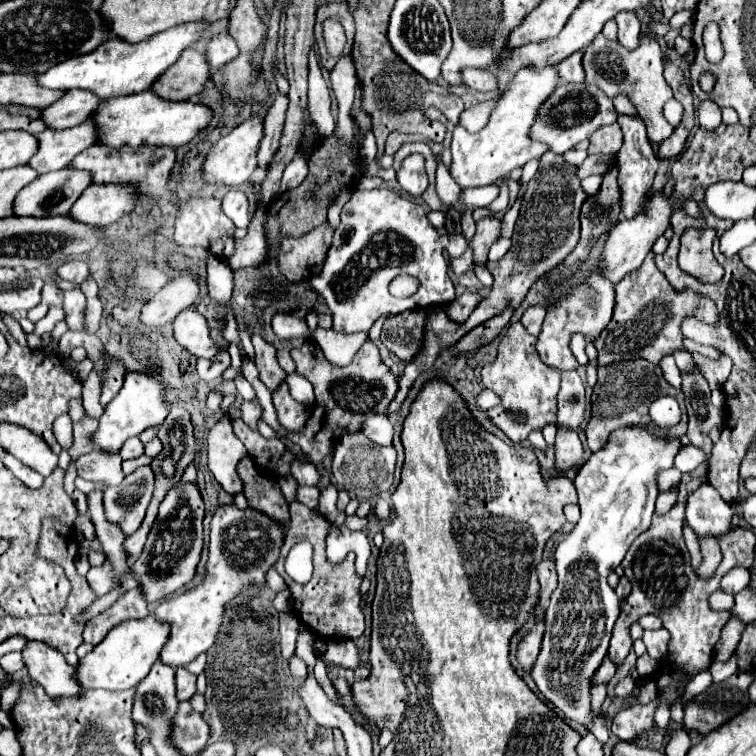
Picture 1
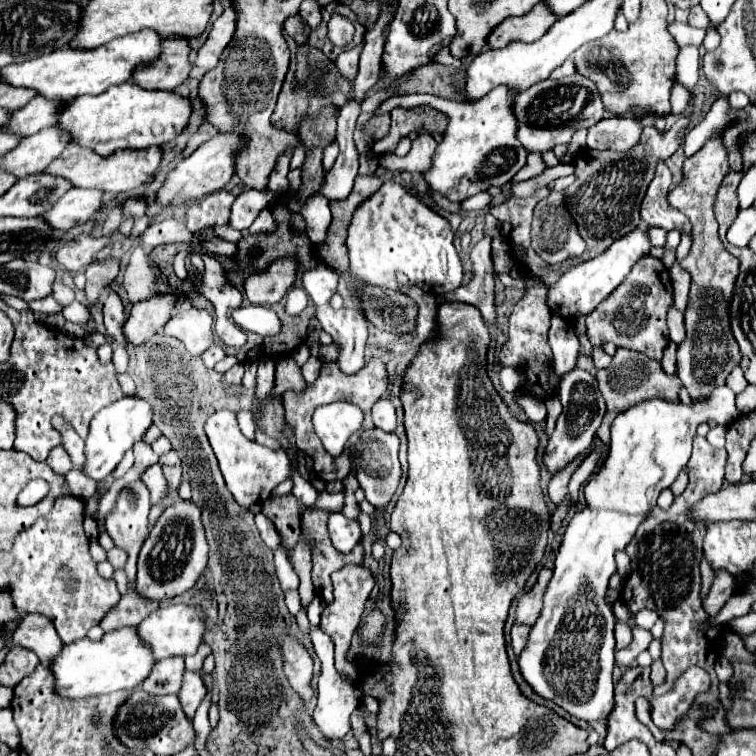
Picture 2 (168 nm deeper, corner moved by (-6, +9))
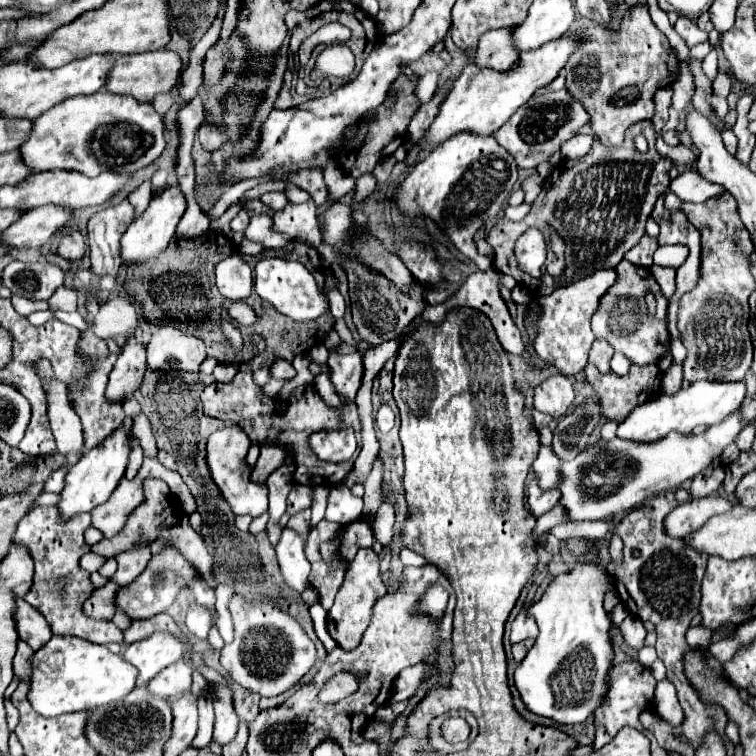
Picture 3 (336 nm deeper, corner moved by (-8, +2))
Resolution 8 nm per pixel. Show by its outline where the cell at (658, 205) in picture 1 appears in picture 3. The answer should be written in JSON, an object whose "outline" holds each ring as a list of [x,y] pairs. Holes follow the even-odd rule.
{"outline":[[[598,269],[590,277],[558,287],[552,295],[536,297],[536,301],[540,301],[540,309],[544,311],[542,313],[542,337],[538,333],[532,343],[540,363],[558,367],[566,375],[576,375],[586,367],[588,351],[594,341],[594,333],[590,329],[590,317],[596,311],[600,297],[614,285],[614,281],[616,281],[614,269]]]}

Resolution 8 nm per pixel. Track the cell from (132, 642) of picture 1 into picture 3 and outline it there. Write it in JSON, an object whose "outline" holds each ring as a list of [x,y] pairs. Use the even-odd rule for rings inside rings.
{"outline":[[[56,637],[42,645],[30,659],[30,691],[28,701],[42,717],[58,717],[64,713],[88,711],[126,697],[138,677],[138,669],[126,663],[122,655],[114,655],[104,645],[96,645],[78,637]]]}

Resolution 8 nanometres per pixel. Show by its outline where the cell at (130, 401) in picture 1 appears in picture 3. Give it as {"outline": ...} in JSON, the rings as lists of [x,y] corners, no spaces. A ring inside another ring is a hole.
{"outline":[[[126,429],[114,431],[102,445],[96,449],[90,449],[82,455],[82,459],[70,467],[64,479],[64,489],[60,493],[60,503],[56,505],[60,509],[60,517],[72,519],[80,513],[90,513],[94,507],[106,503],[112,495],[112,491],[118,487],[120,479],[124,477],[126,465],[130,455],[130,435]]]}

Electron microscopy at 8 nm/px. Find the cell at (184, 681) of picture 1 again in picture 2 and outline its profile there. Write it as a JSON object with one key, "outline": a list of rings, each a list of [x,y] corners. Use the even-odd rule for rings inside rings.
{"outline":[[[186,670],[178,698],[180,698],[182,710],[188,714],[188,718],[194,716],[194,712],[202,704],[204,696],[206,696],[206,686],[204,686],[204,680],[202,680],[202,672]]]}

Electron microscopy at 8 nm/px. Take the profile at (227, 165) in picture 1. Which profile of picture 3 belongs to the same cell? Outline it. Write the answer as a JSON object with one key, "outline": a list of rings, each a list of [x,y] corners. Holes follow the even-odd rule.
{"outline":[[[170,187],[162,195],[152,197],[148,209],[144,213],[140,213],[130,223],[130,227],[126,229],[126,233],[120,239],[122,261],[124,263],[142,263],[146,259],[152,259],[152,257],[158,257],[160,253],[164,253],[166,247],[168,247],[168,243],[170,243],[170,239],[176,233],[176,225],[182,219],[184,211],[186,211],[186,199],[180,193],[180,187]]]}

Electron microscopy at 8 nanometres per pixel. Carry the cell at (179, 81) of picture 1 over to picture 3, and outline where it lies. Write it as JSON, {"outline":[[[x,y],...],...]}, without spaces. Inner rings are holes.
{"outline":[[[158,49],[152,53],[138,53],[138,55],[118,55],[112,69],[108,71],[108,81],[104,89],[116,95],[132,95],[140,103],[152,101],[158,93],[168,93],[180,79],[182,61],[174,51]]]}

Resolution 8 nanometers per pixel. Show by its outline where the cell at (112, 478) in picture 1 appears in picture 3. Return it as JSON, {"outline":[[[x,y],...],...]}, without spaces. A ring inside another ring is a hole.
{"outline":[[[36,361],[36,371],[44,381],[46,401],[48,401],[48,421],[56,437],[60,453],[80,451],[84,447],[82,423],[76,411],[70,407],[66,397],[66,385],[54,377],[50,361]]]}

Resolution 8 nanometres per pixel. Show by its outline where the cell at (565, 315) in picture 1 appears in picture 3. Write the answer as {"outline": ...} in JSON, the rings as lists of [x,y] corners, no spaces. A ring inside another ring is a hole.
{"outline":[[[564,375],[548,377],[536,387],[534,407],[538,411],[550,413],[554,419],[562,419],[564,415],[568,415],[572,403],[574,403],[574,389],[570,379]]]}

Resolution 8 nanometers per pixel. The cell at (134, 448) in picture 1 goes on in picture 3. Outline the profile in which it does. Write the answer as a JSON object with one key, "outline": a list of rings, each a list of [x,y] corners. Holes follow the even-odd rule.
{"outline":[[[146,479],[144,481],[144,503],[130,515],[130,519],[128,519],[128,525],[124,527],[124,531],[122,533],[118,533],[116,537],[112,537],[112,539],[102,539],[100,543],[96,543],[96,545],[92,545],[92,551],[94,553],[98,553],[98,555],[102,555],[102,557],[114,557],[116,553],[120,553],[120,551],[124,551],[124,549],[130,549],[130,547],[134,547],[134,545],[138,545],[138,543],[152,543],[152,541],[156,541],[156,537],[158,537],[158,533],[162,531],[162,529],[168,529],[168,527],[174,527],[180,519],[180,515],[176,515],[178,513],[178,507],[176,507],[176,503],[174,503],[174,499],[170,499],[172,495],[170,495],[170,487],[162,481],[162,479]]]}

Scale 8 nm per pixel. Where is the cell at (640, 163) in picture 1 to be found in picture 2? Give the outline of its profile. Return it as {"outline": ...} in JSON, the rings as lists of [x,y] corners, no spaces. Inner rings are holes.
{"outline":[[[660,162],[656,166],[654,180],[650,182],[646,196],[642,200],[642,206],[640,206],[642,222],[646,226],[660,226],[664,230],[690,232],[688,218],[684,214],[680,214],[678,210],[674,210],[666,200],[670,182],[672,182],[672,172],[668,170],[668,166],[664,162]]]}

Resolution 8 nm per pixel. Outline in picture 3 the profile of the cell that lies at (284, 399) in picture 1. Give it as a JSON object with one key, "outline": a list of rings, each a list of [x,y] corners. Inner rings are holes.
{"outline":[[[278,359],[278,361],[270,367],[270,371],[272,371],[272,377],[274,377],[274,379],[292,379],[292,377],[296,375],[292,363],[288,363],[288,361],[284,361],[284,359]]]}

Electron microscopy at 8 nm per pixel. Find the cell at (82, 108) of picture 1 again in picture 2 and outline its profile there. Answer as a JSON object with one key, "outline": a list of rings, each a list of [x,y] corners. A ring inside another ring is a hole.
{"outline":[[[34,98],[22,110],[16,110],[8,126],[4,128],[22,136],[36,134],[42,128],[58,124],[58,114],[62,114],[62,106],[66,106],[66,102],[46,102],[46,98]]]}

